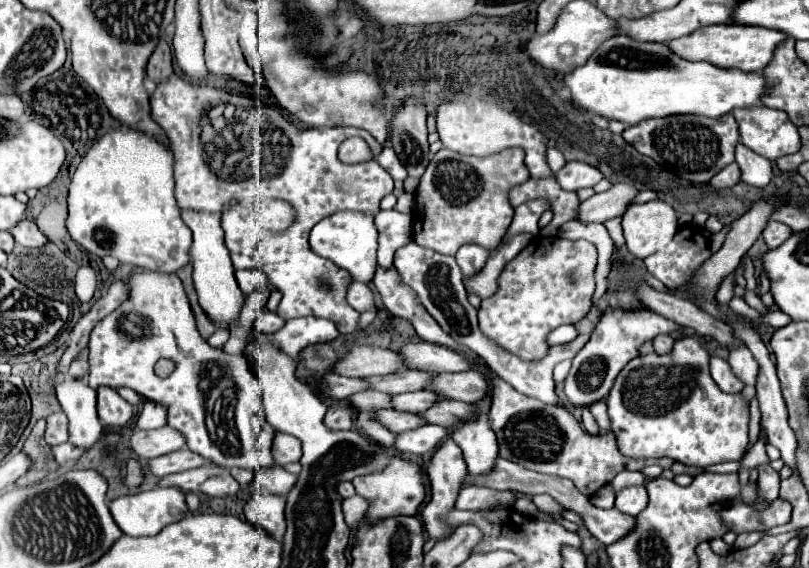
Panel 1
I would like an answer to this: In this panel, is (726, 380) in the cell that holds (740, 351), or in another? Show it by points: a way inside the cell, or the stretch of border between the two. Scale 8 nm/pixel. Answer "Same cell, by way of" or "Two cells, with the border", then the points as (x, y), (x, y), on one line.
Two cells, with the border (727, 360), (727, 362), (731, 365), (731, 368), (734, 370), (734, 373), (737, 375), (737, 378), (740, 378), (746, 385)

